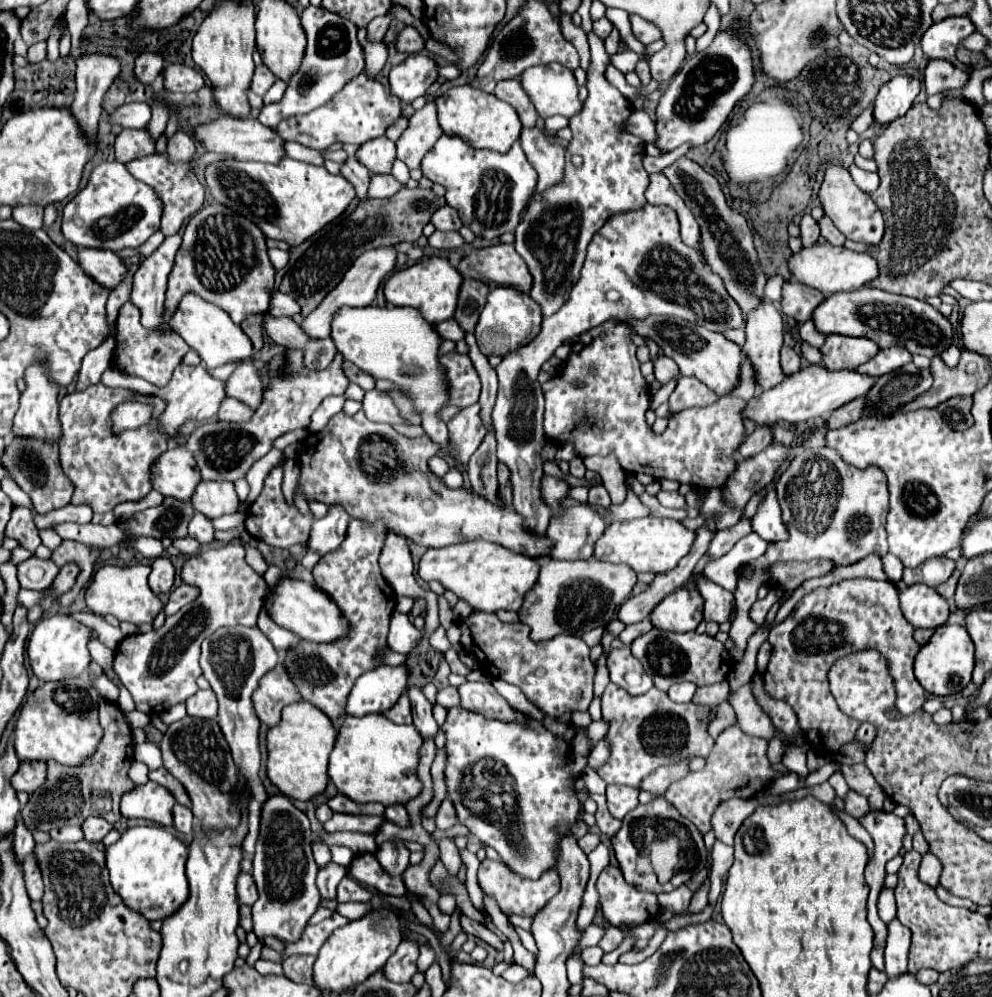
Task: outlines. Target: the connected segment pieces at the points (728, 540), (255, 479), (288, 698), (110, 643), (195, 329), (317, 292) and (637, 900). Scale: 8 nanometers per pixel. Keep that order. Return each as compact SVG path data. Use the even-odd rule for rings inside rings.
M741 518L735 526L717 532L717 536L711 540L709 554L713 558L721 558L723 554L727 554L747 534L751 534L751 518Z
M271 450L265 458L261 458L249 472L247 472L247 482L249 482L249 486L251 486L251 492L249 492L249 498L245 500L245 502L241 502L241 506L239 506L239 510L245 510L247 508L247 504L251 502L251 500L255 500L259 494L261 494L261 488L263 488L263 480L265 480L265 476L269 474L269 470L281 460L281 456L283 456L283 452L279 452L279 450Z
M281 662L261 678L259 688L253 694L255 712L259 720L267 726L279 724L281 710L287 704L299 700L299 690L295 690L295 684L291 682L291 678L287 678L287 670L283 670Z
M75 612L71 616L82 624L94 629L98 634L99 640L110 649L117 649L117 646L125 638L119 627L108 624L102 616L91 612Z
M187 294L181 304L177 306L171 328L201 356L207 368L217 368L227 362L249 362L253 360L253 346L245 332L231 322L231 318L219 310L217 306L209 304L207 300L199 298L197 294Z
M403 188L399 190L399 194L393 194L391 198L359 200L357 208L349 216L337 218L335 222L331 222L331 226L325 226L317 234L313 244L287 272L291 274L291 284L297 284L297 302L305 304L305 316L311 310L315 310L315 306L327 296L327 292L339 284L339 278L343 278L351 262L355 262L355 258L359 258L365 250L419 240L423 226L431 218L431 208L419 210L415 206L415 202L419 200L427 200L433 210L435 206L439 206L439 198L433 196L431 190Z
M607 866L597 878L599 904L603 908L603 916L613 926L645 922L659 914L657 896L651 892L639 892L631 884L625 882L621 870L617 866Z

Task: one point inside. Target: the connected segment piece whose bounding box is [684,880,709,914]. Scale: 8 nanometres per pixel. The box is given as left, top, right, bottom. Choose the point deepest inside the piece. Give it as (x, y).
(699, 901)

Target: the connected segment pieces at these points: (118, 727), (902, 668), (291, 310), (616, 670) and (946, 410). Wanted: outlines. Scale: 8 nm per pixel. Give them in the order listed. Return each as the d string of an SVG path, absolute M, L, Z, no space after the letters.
M103 698L99 704L99 722L103 724L101 744L93 754L93 758L89 758L83 766L67 768L57 762L47 762L49 766L47 782L35 794L29 796L27 806L21 810L23 822L31 830L41 828L49 832L51 828L59 826L81 824L83 818L89 816L101 816L111 824L115 824L121 818L119 800L125 792L135 788L135 784L127 776L127 770L133 762L133 736L121 710L113 702L107 702Z
M853 578L853 580L843 580L839 584L833 584L829 588L817 588L801 598L797 608L781 622L775 624L769 632L769 644L771 644L771 660L767 666L767 672L763 674L765 690L771 698L775 700L785 700L797 714L799 728L805 734L807 742L817 748L817 740L825 750L831 750L829 754L837 754L839 748L845 744L855 742L855 732L859 728L859 722L855 718L849 718L843 714L829 692L829 682L827 682L827 670L833 664L833 658L841 658L853 650L863 650L863 648L877 648L881 654L885 654L891 662L891 676L895 678L897 692L899 692L899 712L901 714L913 714L919 710L925 702L925 690L917 682L913 674L913 660L919 652L919 644L913 640L913 626L903 618L899 610L899 590L893 582L881 582L881 580L871 580L871 578Z
M273 290L271 302L269 302L269 312L273 316L293 316L293 314L299 312L299 304L289 294Z
M629 648L611 650L607 656L607 668L611 682L633 696L643 694L653 686L649 674L643 670L641 662L631 654Z
M955 396L955 398L939 404L937 410L953 430L967 430L973 424L971 404L973 404L971 396Z

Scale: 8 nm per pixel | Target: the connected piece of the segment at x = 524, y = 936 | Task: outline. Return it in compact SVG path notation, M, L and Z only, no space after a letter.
M516 928L516 932L519 934L519 938L523 944L523 946L534 954L534 956L537 955L538 949L535 943L535 940L529 931L525 931L521 928Z

